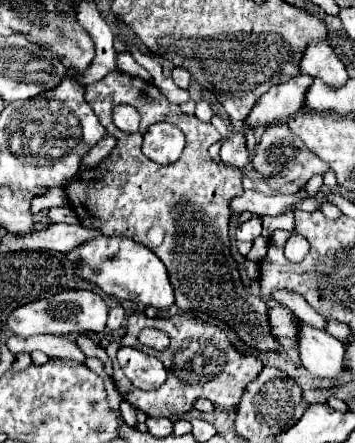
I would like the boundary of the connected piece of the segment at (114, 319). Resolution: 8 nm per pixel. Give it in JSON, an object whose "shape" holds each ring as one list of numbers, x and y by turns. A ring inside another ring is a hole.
{"shape":[[115,306,115,308,111,308,111,310,109,310,107,328,109,328,109,330,117,330,117,328,121,328,123,320,125,320,125,310,123,310,121,306]]}

